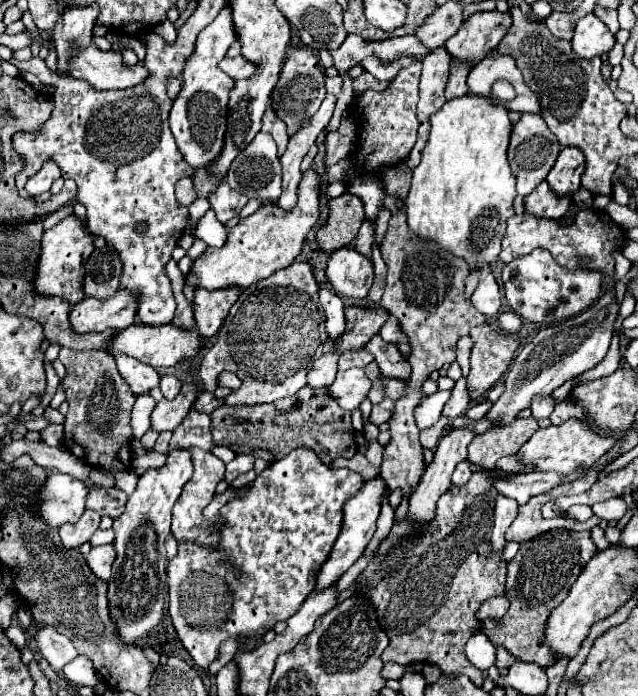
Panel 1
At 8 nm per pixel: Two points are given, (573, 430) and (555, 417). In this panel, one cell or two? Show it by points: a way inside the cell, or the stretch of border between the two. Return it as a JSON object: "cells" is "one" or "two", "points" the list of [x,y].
{"cells":"two","points":[[551,425],[563,424],[564,422],[566,422],[566,420],[570,420],[570,418],[577,418],[578,420],[586,422]]}

